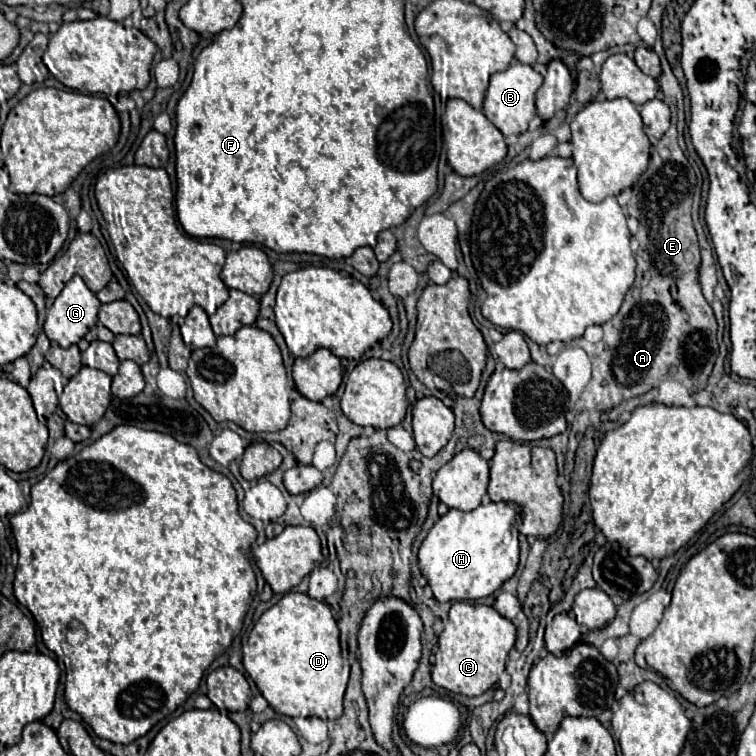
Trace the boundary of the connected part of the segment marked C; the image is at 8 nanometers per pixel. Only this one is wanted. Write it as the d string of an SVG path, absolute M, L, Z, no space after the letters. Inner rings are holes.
M456 601L450 607L450 617L444 631L438 637L436 661L432 667L432 681L452 693L476 697L498 683L504 671L506 657L516 641L516 629L512 621L502 617L494 607L482 603Z

